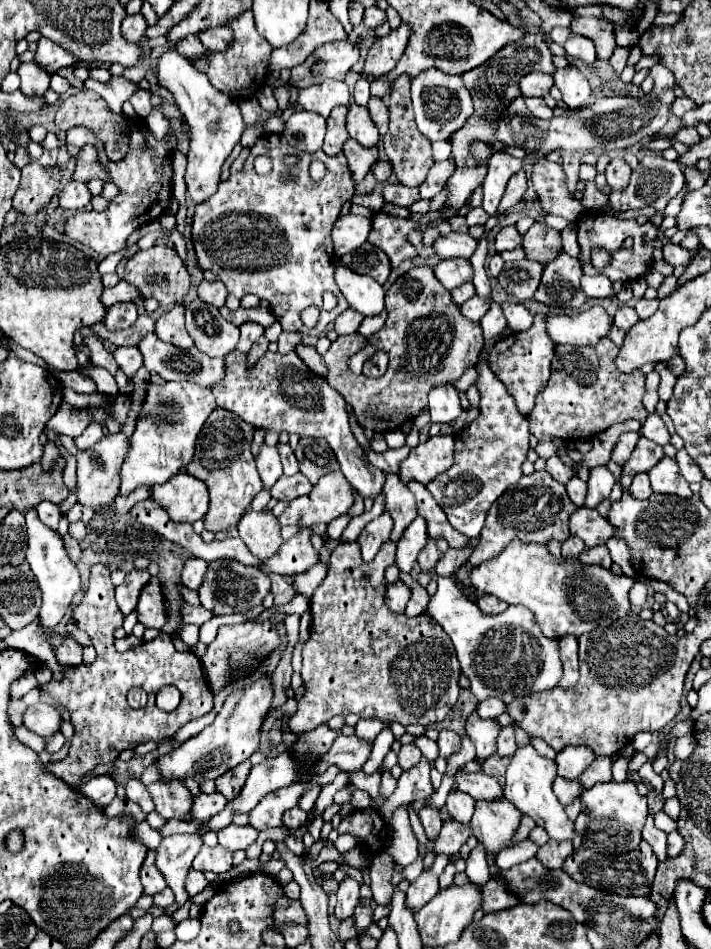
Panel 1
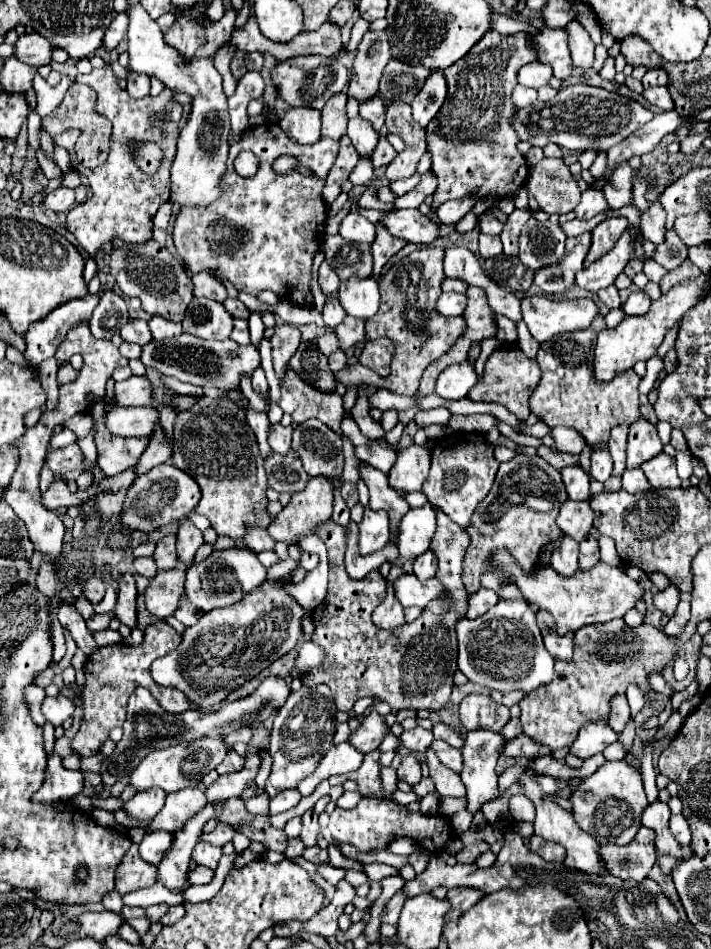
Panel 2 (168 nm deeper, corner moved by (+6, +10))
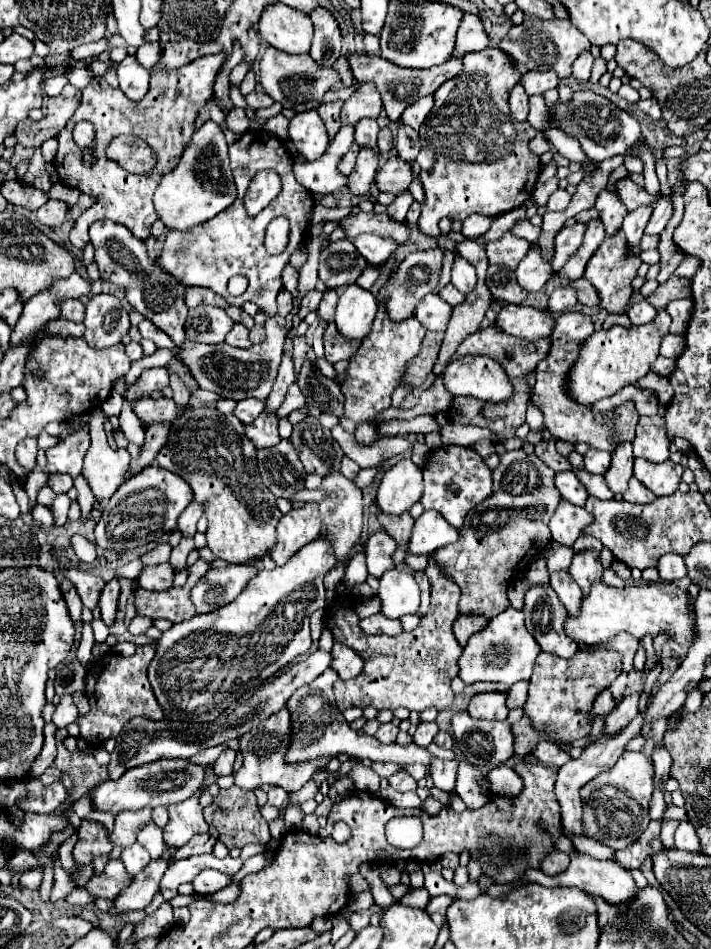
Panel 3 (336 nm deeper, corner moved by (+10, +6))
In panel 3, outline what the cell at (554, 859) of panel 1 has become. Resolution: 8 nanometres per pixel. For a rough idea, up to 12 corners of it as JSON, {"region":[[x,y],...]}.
{"region":[[554,849],[542,861],[542,873],[558,875],[570,865],[566,853]]}

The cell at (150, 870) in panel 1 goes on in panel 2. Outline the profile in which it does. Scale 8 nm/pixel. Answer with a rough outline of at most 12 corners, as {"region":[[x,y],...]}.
{"region":[[132,843],[116,871],[116,891],[126,895],[156,883],[158,869]]}

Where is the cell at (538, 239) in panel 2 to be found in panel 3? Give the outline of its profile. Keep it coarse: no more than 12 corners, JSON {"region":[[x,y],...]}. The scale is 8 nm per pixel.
{"region":[[536,247],[516,269],[524,291],[540,291],[552,275]]}

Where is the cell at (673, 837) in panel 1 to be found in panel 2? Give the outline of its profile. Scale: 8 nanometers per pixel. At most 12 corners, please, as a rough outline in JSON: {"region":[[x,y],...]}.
{"region":[[682,815],[670,817],[670,833],[680,845],[688,845],[692,835]]}

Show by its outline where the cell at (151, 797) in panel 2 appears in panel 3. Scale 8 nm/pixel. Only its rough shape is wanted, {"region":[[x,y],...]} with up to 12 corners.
{"region":[[152,809],[122,811],[110,841],[128,847],[152,819]]}

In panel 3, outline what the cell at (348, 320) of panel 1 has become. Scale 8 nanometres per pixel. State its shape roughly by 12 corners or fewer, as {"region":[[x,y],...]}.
{"region":[[328,289],[318,305],[318,315],[328,323],[334,319],[336,291]]}

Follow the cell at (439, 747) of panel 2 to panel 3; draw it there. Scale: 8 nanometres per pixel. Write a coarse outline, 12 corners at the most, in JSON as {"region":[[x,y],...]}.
{"region":[[326,669],[290,697],[288,763],[322,755],[430,765],[412,743],[384,745],[352,731]]}

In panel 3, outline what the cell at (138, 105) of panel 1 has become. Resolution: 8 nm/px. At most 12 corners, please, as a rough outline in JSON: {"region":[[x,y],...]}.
{"region":[[128,55],[118,65],[120,89],[140,101],[150,87],[150,73]]}

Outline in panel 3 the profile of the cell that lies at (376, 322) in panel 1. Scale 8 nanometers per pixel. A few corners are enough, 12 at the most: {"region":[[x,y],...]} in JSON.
{"region":[[326,325],[322,341],[330,363],[350,359],[360,341],[348,341]]}

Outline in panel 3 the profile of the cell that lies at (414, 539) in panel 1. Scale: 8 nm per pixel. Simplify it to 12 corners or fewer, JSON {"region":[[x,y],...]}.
{"region":[[426,511],[414,523],[410,553],[456,543],[458,529]]}

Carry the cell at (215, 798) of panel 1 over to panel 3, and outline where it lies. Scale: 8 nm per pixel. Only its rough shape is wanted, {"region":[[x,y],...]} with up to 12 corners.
{"region":[[288,707],[240,737],[238,787],[294,793],[330,759],[286,763]]}

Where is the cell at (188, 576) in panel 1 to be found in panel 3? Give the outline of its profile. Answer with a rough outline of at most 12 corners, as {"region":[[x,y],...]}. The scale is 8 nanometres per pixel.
{"region":[[194,501],[178,519],[184,537],[194,537],[196,523],[204,515]]}

